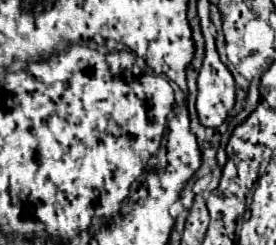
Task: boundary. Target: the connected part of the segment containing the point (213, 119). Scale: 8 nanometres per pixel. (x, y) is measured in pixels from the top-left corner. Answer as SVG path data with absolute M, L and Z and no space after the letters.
M204 29L206 57L198 75L196 109L200 123L206 127L220 127L236 103L236 83L230 69L220 61L216 43L210 31Z

